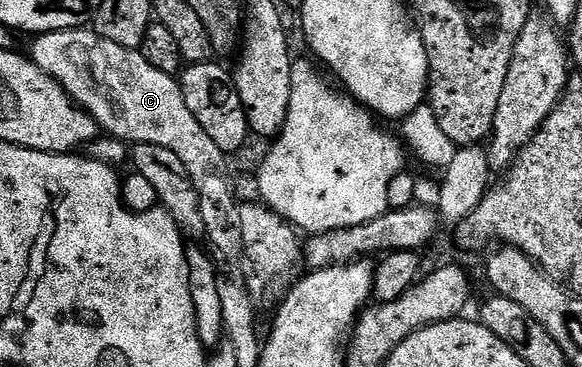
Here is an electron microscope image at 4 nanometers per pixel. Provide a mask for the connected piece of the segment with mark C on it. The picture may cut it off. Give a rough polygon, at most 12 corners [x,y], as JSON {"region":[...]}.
{"region":[[88,26],[30,58],[107,137],[163,148],[222,264],[244,256],[227,153],[181,83]]}

